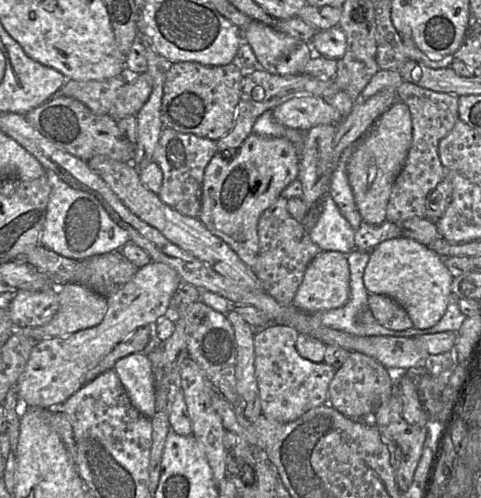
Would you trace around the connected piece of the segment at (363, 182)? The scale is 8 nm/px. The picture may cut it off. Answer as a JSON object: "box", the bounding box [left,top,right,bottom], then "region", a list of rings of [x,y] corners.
{"box":[347,102,412,225],"region":[[[394,102],[375,122],[373,128],[356,143],[347,163],[347,176],[362,221],[380,225],[386,220],[393,185],[407,158],[412,142],[412,119],[405,103]]]}

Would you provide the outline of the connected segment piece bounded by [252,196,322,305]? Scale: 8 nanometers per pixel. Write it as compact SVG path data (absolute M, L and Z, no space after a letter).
M279 196L259 218L260 251L252 268L262 288L281 304L292 304L309 263L322 252L312 241L302 222L294 219L287 210L288 200Z

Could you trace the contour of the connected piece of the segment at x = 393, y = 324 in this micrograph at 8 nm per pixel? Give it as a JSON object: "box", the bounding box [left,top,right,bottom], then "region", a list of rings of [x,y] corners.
{"box":[368,293,414,331],"region":[[[369,293],[368,305],[376,320],[388,329],[401,331],[414,327],[407,312],[388,296]]]}

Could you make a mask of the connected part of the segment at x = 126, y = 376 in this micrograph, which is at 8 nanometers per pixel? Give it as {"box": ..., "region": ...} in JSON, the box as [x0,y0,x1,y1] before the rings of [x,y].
{"box":[114,353,156,419],"region":[[[143,353],[119,359],[114,369],[133,406],[151,419],[156,413],[154,376],[151,361]]]}

